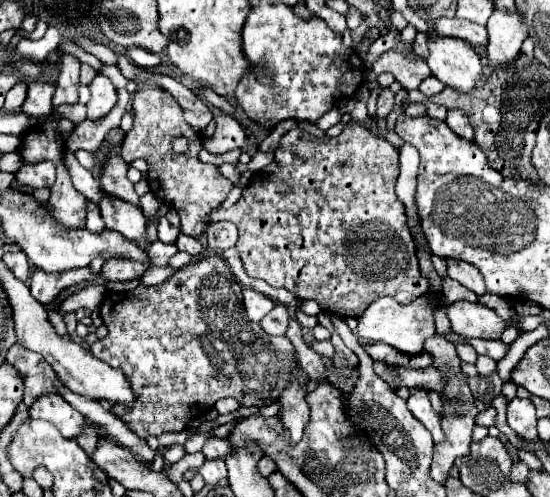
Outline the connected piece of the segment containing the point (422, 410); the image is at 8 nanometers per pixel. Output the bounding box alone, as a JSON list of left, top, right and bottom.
[408,390,444,442]

